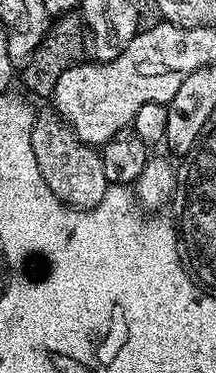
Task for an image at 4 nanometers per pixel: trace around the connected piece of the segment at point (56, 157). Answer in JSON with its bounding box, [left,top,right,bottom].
[30,112,108,209]

